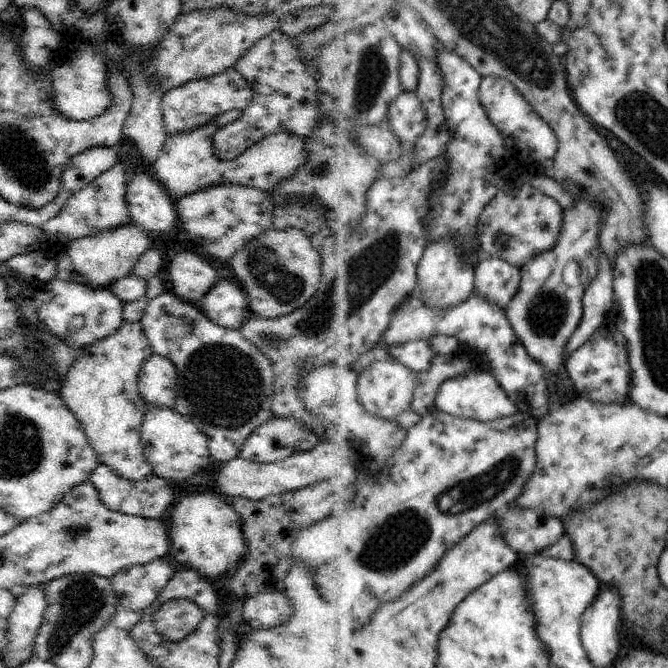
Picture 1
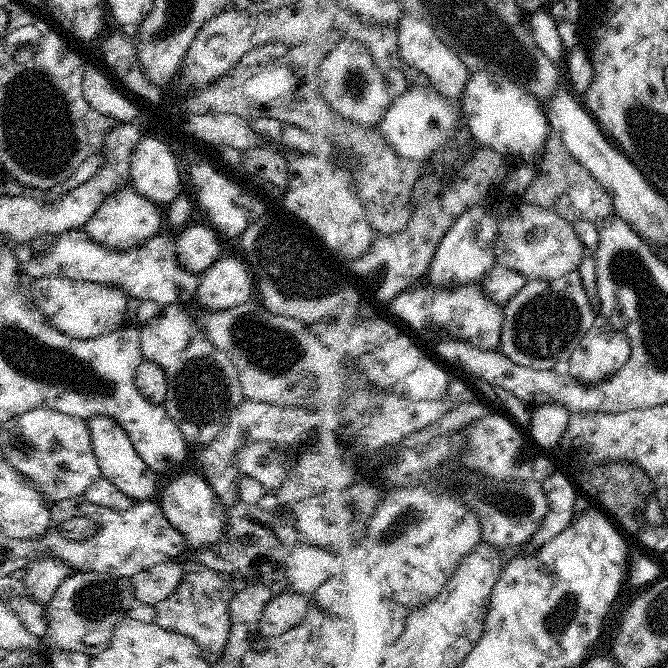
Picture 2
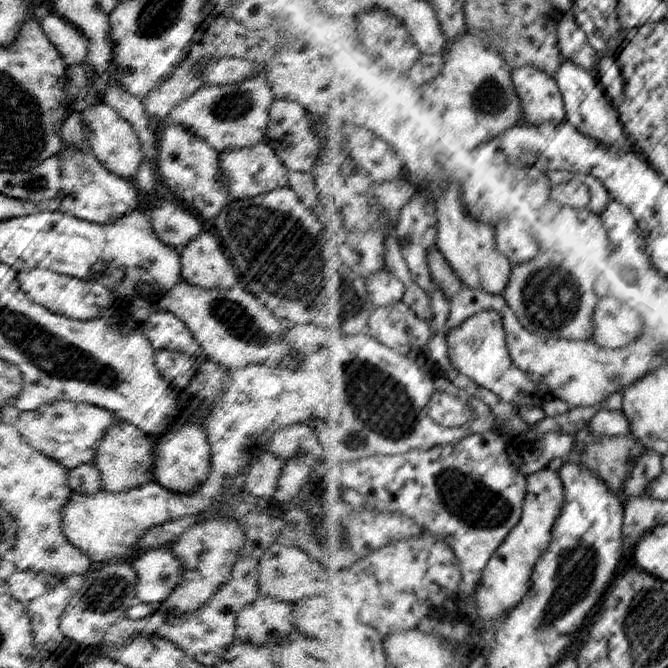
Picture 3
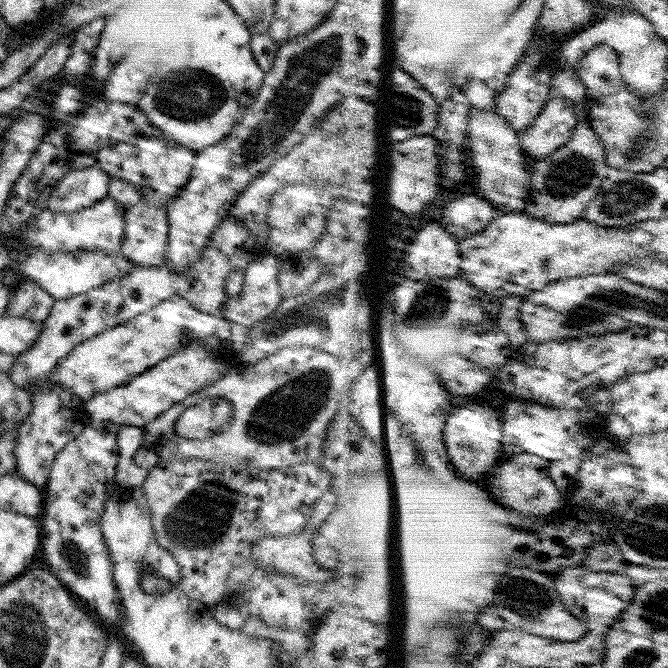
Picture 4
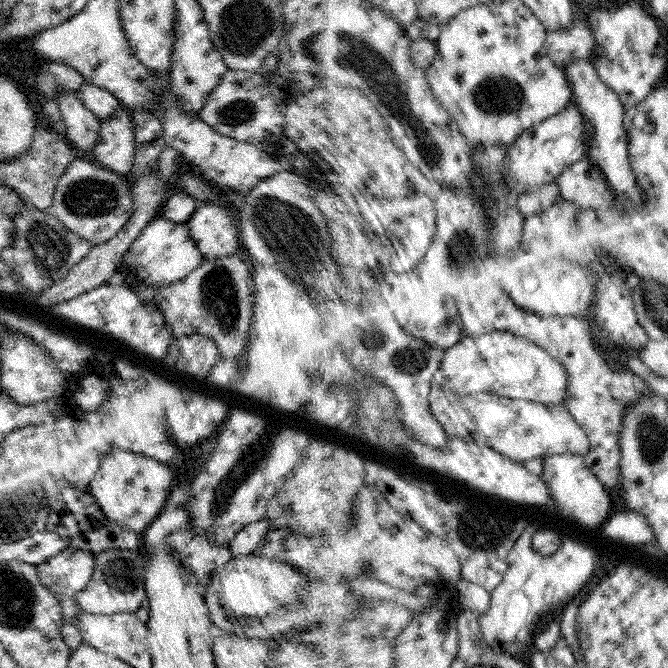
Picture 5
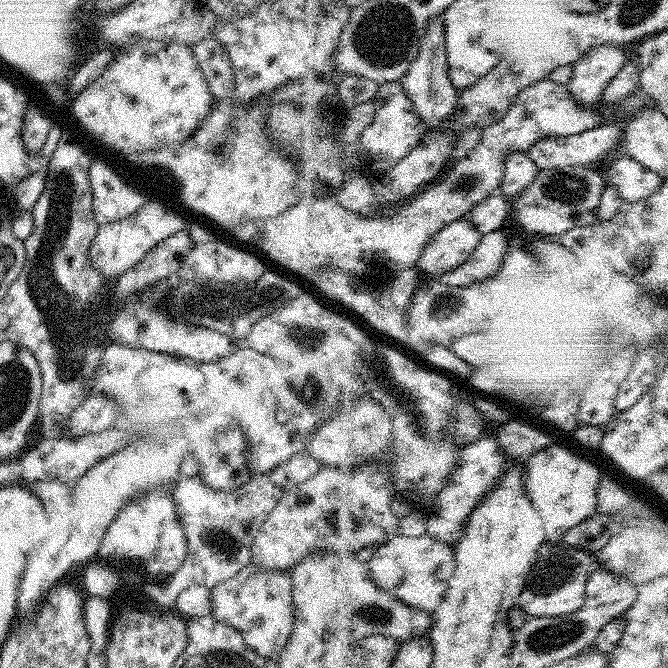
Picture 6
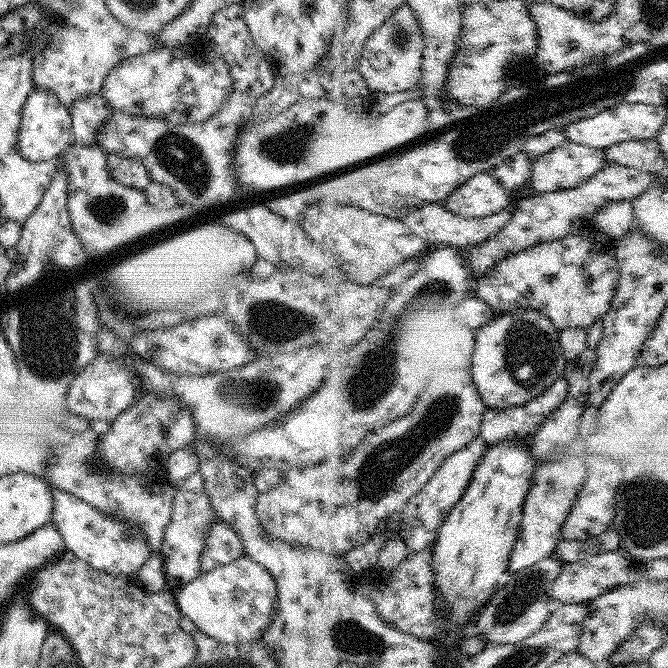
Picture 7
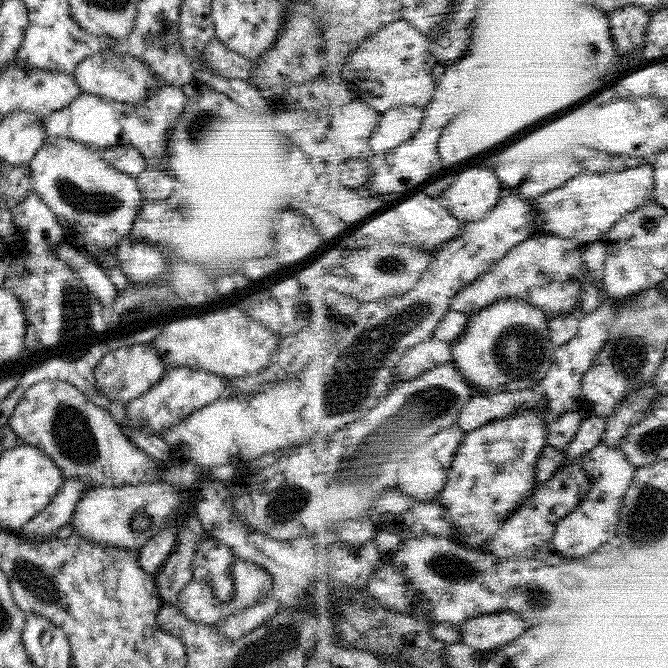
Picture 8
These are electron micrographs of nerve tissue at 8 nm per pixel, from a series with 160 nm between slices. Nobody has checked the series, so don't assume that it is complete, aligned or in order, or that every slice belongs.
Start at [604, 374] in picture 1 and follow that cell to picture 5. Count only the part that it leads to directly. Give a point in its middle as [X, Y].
[667, 360]

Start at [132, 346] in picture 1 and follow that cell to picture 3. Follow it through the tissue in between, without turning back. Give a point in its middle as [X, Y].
[122, 456]

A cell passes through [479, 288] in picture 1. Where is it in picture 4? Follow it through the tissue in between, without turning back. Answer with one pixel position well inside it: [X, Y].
[146, 234]

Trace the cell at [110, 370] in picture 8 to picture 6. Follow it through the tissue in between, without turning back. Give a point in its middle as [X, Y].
[93, 416]

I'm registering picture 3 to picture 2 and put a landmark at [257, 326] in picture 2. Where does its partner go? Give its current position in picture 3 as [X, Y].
[256, 318]

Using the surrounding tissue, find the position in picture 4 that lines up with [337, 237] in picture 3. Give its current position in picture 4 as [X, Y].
[349, 245]

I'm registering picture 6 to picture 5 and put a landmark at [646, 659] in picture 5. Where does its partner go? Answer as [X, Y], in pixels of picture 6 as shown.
[38, 662]

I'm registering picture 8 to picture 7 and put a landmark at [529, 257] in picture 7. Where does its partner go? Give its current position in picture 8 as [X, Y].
[517, 267]

